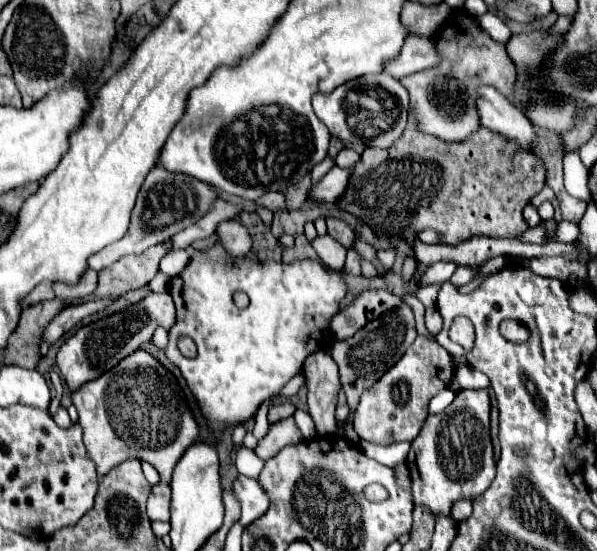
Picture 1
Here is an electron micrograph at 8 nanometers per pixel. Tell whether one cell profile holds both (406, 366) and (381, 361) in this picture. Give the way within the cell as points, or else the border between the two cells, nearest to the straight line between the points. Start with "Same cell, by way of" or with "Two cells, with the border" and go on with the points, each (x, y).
Two cells, with the border (352, 412), (356, 411), (362, 392), (371, 388), (392, 366), (396, 365), (396, 362), (402, 358), (404, 352), (417, 338), (417, 335)

